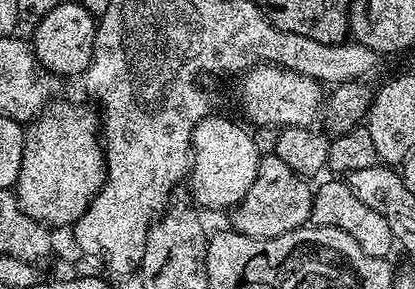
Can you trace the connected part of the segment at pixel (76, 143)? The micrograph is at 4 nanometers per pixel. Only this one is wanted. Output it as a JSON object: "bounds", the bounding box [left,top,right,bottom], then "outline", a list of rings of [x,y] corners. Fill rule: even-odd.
{"bounds":[16,102,106,229],"outline":[[[51,102],[25,128],[24,157],[16,184],[18,203],[27,217],[51,229],[77,223],[106,181],[106,152],[100,142],[100,119],[95,108],[58,102]]]}

